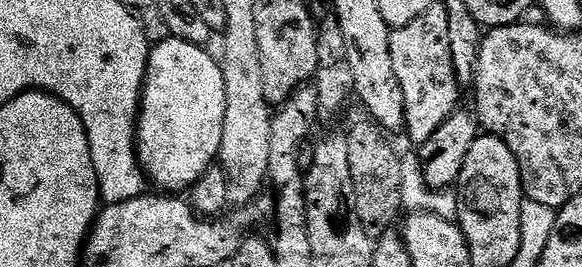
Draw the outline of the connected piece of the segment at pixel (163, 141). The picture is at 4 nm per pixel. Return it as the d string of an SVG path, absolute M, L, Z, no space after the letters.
M174 38L154 45L150 49L147 57L147 76L143 79L143 95L141 97L141 107L139 110L139 119L137 121L137 155L139 157L139 167L143 169L144 177L156 184L156 189L162 190L167 194L186 193L218 161L219 151L221 150L221 130L225 126L225 78L223 70L218 59L215 60L207 53L206 47L198 44L190 44L184 40Z

